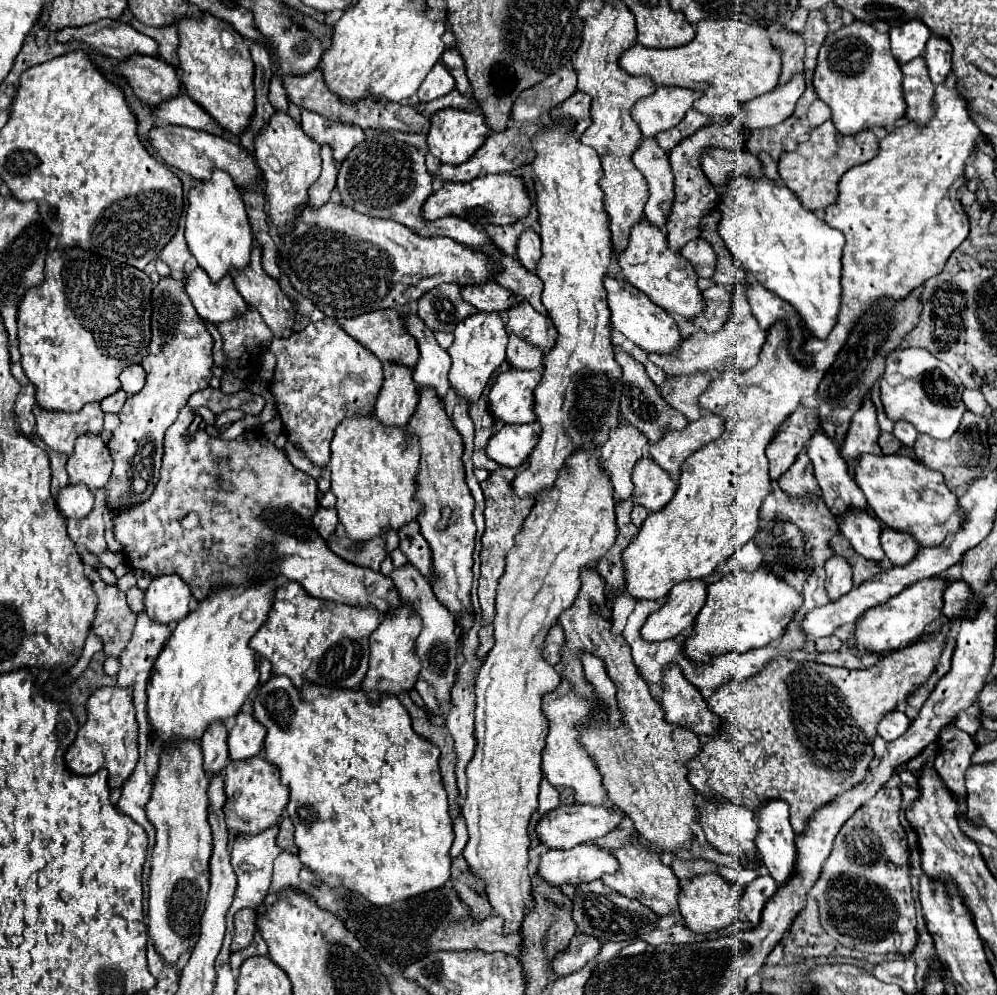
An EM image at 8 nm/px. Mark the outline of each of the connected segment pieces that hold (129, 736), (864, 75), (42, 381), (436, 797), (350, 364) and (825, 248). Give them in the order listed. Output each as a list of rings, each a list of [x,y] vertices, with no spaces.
[[[105,686],[91,694],[87,700],[87,722],[79,728],[75,742],[65,754],[65,762],[75,774],[95,774],[101,768],[109,770],[111,788],[121,788],[125,778],[131,776],[137,754],[137,720],[133,708],[133,688]]]
[[[855,20],[841,30],[827,34],[813,76],[817,96],[831,108],[831,120],[845,136],[861,130],[889,128],[905,120],[903,72],[889,50],[889,34],[877,32],[871,24]]]
[[[55,248],[53,252],[47,254],[45,258],[45,280],[35,286],[29,288],[21,302],[19,302],[19,312],[17,312],[17,326],[19,326],[19,352],[21,352],[21,366],[27,374],[27,378],[35,384],[37,388],[37,406],[45,408],[45,410],[61,410],[61,412],[79,412],[87,402],[95,402],[95,400],[103,400],[107,396],[111,396],[113,392],[117,392],[121,388],[119,382],[119,374],[123,372],[123,368],[131,366],[131,364],[139,364],[143,360],[143,356],[147,354],[147,346],[151,342],[151,290],[153,284],[149,280],[149,276],[129,264],[117,264],[109,258],[97,256],[93,252],[81,250],[81,248]]]
[[[271,674],[271,678],[265,684],[257,686],[257,698],[253,700],[253,716],[259,724],[265,726],[267,738],[265,738],[265,760],[273,762],[281,772],[281,782],[289,786],[291,798],[287,804],[289,818],[295,826],[295,844],[299,846],[299,858],[301,862],[317,872],[321,880],[329,886],[345,886],[349,890],[359,892],[369,902],[377,906],[389,906],[397,900],[405,900],[411,896],[417,896],[427,890],[441,888],[449,880],[449,848],[453,844],[453,820],[447,810],[447,792],[443,788],[443,778],[439,772],[439,748],[431,744],[429,740],[415,734],[411,728],[411,718],[407,710],[401,706],[401,702],[393,694],[381,696],[379,702],[371,702],[369,696],[363,690],[333,690],[327,686],[317,686],[311,682],[305,682],[303,688],[295,688],[293,682],[285,676]]]
[[[323,318],[321,322],[309,322],[305,330],[299,330],[297,334],[291,334],[287,340],[273,338],[269,350],[277,356],[277,366],[273,374],[273,384],[269,386],[271,394],[277,400],[277,410],[283,420],[285,436],[299,444],[303,452],[309,456],[311,462],[317,466],[329,464],[329,444],[333,438],[335,426],[345,418],[353,414],[373,414],[373,406],[377,400],[377,394],[383,384],[383,370],[381,362],[365,350],[365,346],[353,342],[345,330],[341,330],[341,324],[333,318]]]
[[[737,176],[729,182],[729,190],[721,196],[721,204],[717,204],[717,209],[723,212],[719,222],[721,238],[741,268],[749,272],[747,278],[741,278],[739,286],[749,286],[747,298],[753,316],[763,330],[769,330],[777,322],[785,322],[791,342],[791,356],[803,366],[811,366],[813,356],[803,350],[805,340],[801,332],[801,320],[809,336],[817,338],[827,338],[829,330],[835,326],[843,296],[841,250],[845,236],[839,230],[827,226],[827,222],[819,220],[813,212],[805,210],[799,198],[787,186],[775,180],[763,178],[759,182],[747,176]]]

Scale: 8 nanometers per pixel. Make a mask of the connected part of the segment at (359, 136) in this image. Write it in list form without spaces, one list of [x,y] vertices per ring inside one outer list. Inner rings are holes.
[[[301,110],[301,128],[319,144],[329,144],[333,148],[333,156],[337,162],[345,160],[347,154],[365,140],[365,134],[359,126],[345,126],[343,122],[329,122],[327,118],[321,118],[321,114],[313,114],[311,110]]]

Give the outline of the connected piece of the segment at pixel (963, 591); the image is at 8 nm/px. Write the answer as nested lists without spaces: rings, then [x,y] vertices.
[[[947,582],[943,592],[943,614],[947,618],[971,618],[979,604],[981,598],[975,598],[965,582]]]

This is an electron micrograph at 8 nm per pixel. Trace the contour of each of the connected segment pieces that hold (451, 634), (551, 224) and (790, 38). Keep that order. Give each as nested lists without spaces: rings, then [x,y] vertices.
[[[405,564],[401,568],[395,568],[391,572],[391,578],[399,590],[399,596],[403,602],[409,602],[415,606],[417,614],[423,620],[423,632],[417,638],[417,656],[421,658],[421,676],[423,680],[427,680],[427,684],[431,684],[435,688],[435,696],[439,700],[439,704],[447,704],[451,700],[451,688],[455,684],[455,674],[457,674],[457,648],[459,648],[459,640],[455,634],[455,618],[453,614],[435,598],[433,588],[429,582],[425,582],[425,578],[421,578],[421,574],[417,574],[417,570],[413,570],[413,566]]]
[[[549,120],[545,126],[547,126],[547,128],[545,128],[541,134],[537,134],[537,136],[533,138],[533,148],[537,150],[537,158],[535,158],[533,164],[531,164],[531,166],[533,166],[533,178],[535,178],[535,190],[537,190],[537,210],[539,210],[541,238],[539,238],[537,232],[527,230],[527,232],[521,234],[519,244],[517,244],[517,258],[519,258],[519,262],[521,262],[529,272],[533,272],[533,270],[537,268],[537,276],[539,276],[539,278],[543,280],[543,284],[545,284],[545,290],[543,290],[541,300],[543,300],[543,306],[547,308],[549,318],[553,320],[553,324],[555,324],[555,328],[557,328],[557,332],[559,332],[555,346],[553,346],[549,352],[545,352],[545,356],[543,356],[543,378],[541,378],[539,386],[535,388],[535,406],[533,406],[533,412],[535,412],[537,422],[539,422],[539,426],[541,426],[541,436],[539,436],[537,446],[535,446],[533,452],[529,454],[529,460],[527,460],[529,466],[527,466],[523,472],[519,472],[519,474],[515,476],[515,480],[511,482],[511,490],[513,490],[515,496],[519,496],[519,498],[535,498],[535,500],[537,500],[545,490],[551,490],[553,482],[557,480],[557,474],[565,468],[565,462],[569,460],[571,454],[575,454],[577,450],[581,450],[581,446],[583,446],[583,450],[597,450],[597,448],[601,448],[601,446],[607,442],[609,432],[615,430],[615,428],[621,424],[621,366],[617,366],[617,360],[613,358],[611,310],[609,310],[609,306],[607,306],[607,290],[605,290],[605,286],[603,286],[605,276],[607,276],[609,262],[611,262],[611,258],[613,258],[613,250],[611,250],[611,230],[609,230],[609,216],[605,214],[605,204],[603,204],[605,192],[603,192],[601,186],[599,186],[603,168],[601,168],[601,162],[599,162],[597,154],[595,154],[591,148],[583,146],[579,140],[575,140],[573,136],[569,136],[569,130],[571,130],[569,124],[567,124],[567,126],[563,126],[563,124],[561,124],[561,126],[555,126],[555,124]]]
[[[781,28],[771,36],[771,44],[781,50],[781,76],[777,82],[777,88],[781,88],[793,74],[803,74],[803,54],[805,54],[805,44],[801,42],[801,34],[789,32],[787,28]]]

